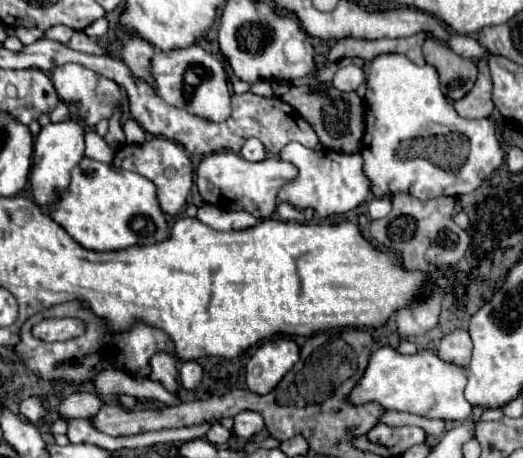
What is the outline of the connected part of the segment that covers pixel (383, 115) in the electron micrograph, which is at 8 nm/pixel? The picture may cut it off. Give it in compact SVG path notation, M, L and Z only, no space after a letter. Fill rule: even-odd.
M385 53L385 55L379 55L377 59L373 59L371 63L371 71L369 71L369 77L367 77L367 95L365 95L365 137L363 137L363 149L361 149L361 157L363 157L363 163L365 163L365 177L369 179L371 183L371 191L375 197L389 197L397 191L405 191L405 193L411 193L413 197L417 199L433 199L433 197L457 197L457 195L465 195L465 193L471 193L475 191L501 163L503 163L503 147L501 143L497 141L497 127L495 127L495 121L491 119L465 119L461 117L455 107L447 101L447 97L441 93L439 89L439 75L437 75L437 69L433 65L415 65L413 61L409 61L405 55L401 53Z

